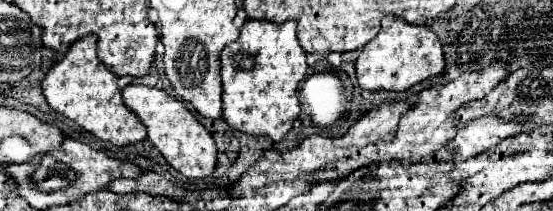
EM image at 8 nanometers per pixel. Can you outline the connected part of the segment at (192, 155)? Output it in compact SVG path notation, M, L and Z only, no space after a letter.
M127 85L123 89L123 103L147 127L147 139L159 149L167 163L189 179L205 179L215 171L217 147L211 133L195 119L195 115L175 97L161 89L145 85Z

